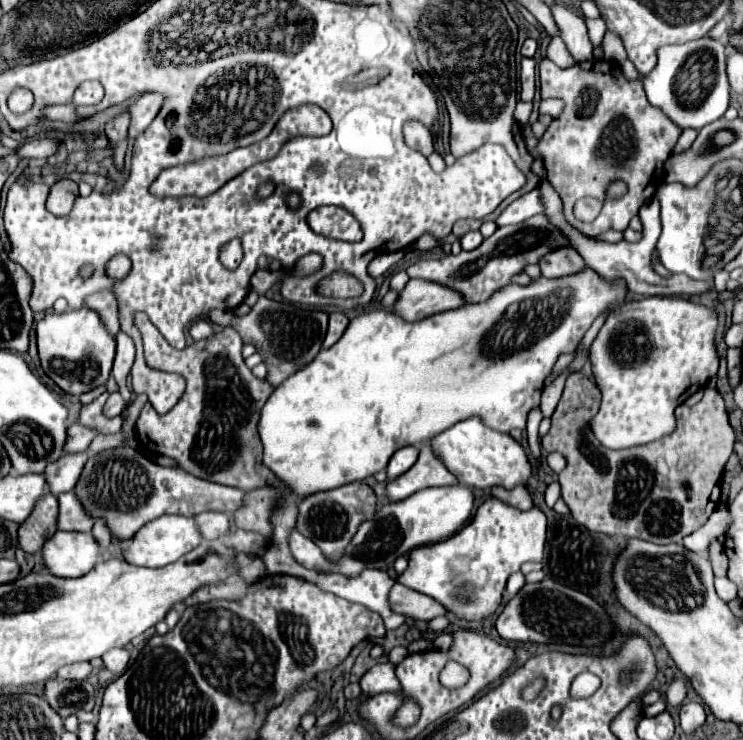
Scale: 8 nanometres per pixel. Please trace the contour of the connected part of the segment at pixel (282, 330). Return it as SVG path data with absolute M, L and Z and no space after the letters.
M259 295L259 301L253 305L253 309L247 315L235 315L233 311L207 311L207 319L221 327L233 327L239 331L241 339L245 343L251 343L259 355L263 355L263 363L267 365L267 383L271 387L279 387L289 375L309 365L315 355L321 351L321 343L327 333L327 313L323 313L317 307L309 305L295 305L295 303L277 303L267 299L265 295Z

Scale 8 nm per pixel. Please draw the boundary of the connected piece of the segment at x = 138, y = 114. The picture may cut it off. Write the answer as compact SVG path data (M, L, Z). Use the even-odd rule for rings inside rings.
M145 93L141 97L137 97L135 101L131 101L127 105L127 111L131 115L131 123L129 123L129 139L135 139L141 131L145 131L151 123L151 119L155 119L155 115L159 113L163 103L163 97L157 93Z

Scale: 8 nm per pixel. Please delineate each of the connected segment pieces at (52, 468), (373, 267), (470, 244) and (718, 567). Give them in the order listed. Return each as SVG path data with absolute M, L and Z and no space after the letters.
M73 453L73 455L61 455L55 463L49 463L47 471L43 471L49 491L53 495L71 491L85 467L87 453Z
M404 250L376 256L368 265L368 273L378 278L386 273L405 256Z
M469 231L461 237L461 247L465 251L471 251L471 249L477 249L481 245L481 241L483 241L483 235L479 231Z
M713 541L711 547L709 547L709 561L713 565L713 573L715 577L721 577L721 575L727 575L727 555L723 551L723 547Z

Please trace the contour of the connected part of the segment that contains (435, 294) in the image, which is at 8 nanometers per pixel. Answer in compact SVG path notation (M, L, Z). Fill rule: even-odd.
M411 279L399 293L393 309L401 319L413 323L459 305L463 305L463 297L457 291L431 281Z

